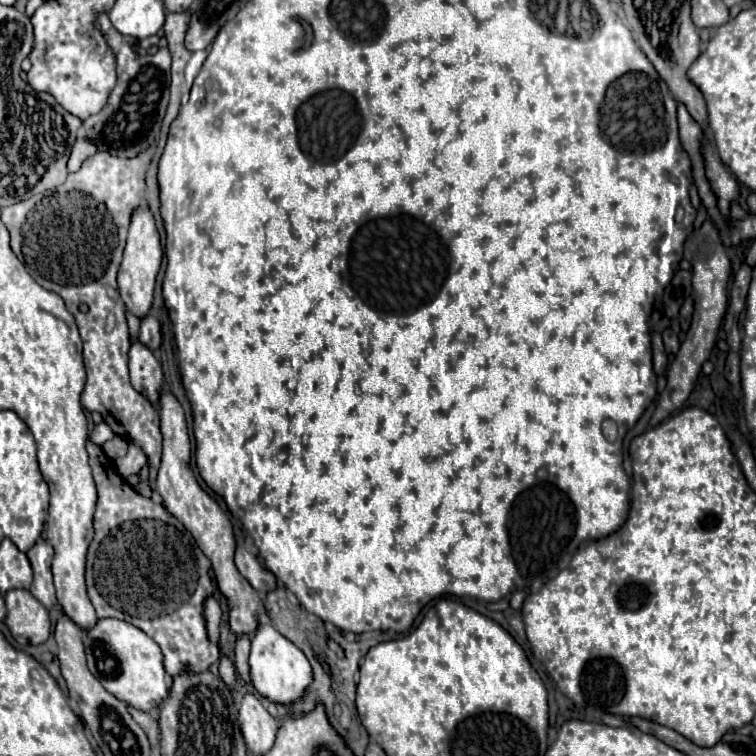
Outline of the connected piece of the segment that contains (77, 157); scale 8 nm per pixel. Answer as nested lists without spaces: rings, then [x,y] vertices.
[[[80,138],[72,148],[72,154],[70,154],[70,160],[68,160],[68,172],[76,172],[82,166],[82,162],[88,156],[92,156],[94,152],[96,152],[96,146],[92,142],[88,142],[86,138]]]

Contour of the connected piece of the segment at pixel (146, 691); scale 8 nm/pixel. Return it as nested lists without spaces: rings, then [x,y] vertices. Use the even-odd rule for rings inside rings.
[[[114,618],[98,620],[98,624],[86,632],[84,650],[90,672],[100,680],[100,684],[118,700],[128,706],[148,712],[160,706],[168,698],[168,680],[162,664],[160,646],[146,636],[140,628]]]

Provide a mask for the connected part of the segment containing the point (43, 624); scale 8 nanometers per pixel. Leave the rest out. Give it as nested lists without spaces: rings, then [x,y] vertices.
[[[8,590],[6,600],[6,626],[18,644],[42,644],[50,636],[48,610],[28,590]]]

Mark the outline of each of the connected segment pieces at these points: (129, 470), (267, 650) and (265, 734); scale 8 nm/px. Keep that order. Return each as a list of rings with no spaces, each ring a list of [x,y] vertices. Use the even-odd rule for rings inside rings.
[[[130,442],[128,444],[128,454],[122,456],[122,458],[116,458],[114,462],[116,462],[118,472],[126,478],[130,474],[138,474],[140,472],[140,468],[146,464],[146,454],[142,452],[140,446],[136,446],[136,444]]]
[[[258,624],[256,634],[252,636],[252,648],[248,656],[250,680],[254,688],[268,700],[276,704],[292,704],[300,700],[306,692],[306,686],[312,682],[312,668],[306,656],[290,640],[286,640],[272,624]]]
[[[246,692],[240,702],[240,728],[252,754],[264,754],[272,748],[278,732],[278,720],[268,714],[262,700]]]

